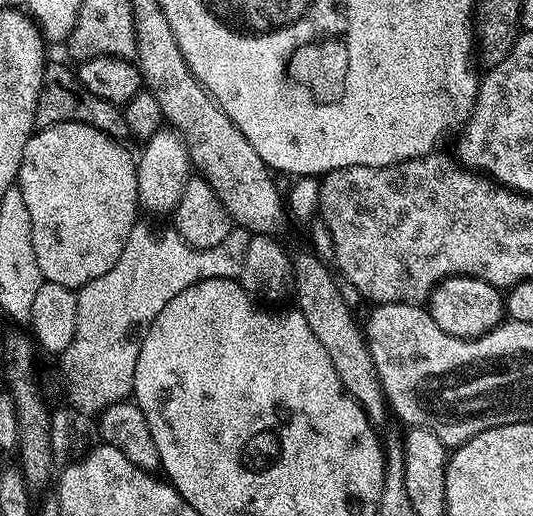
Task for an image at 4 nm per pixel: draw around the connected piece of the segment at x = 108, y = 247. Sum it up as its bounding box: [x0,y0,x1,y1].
[16,122,139,292]

